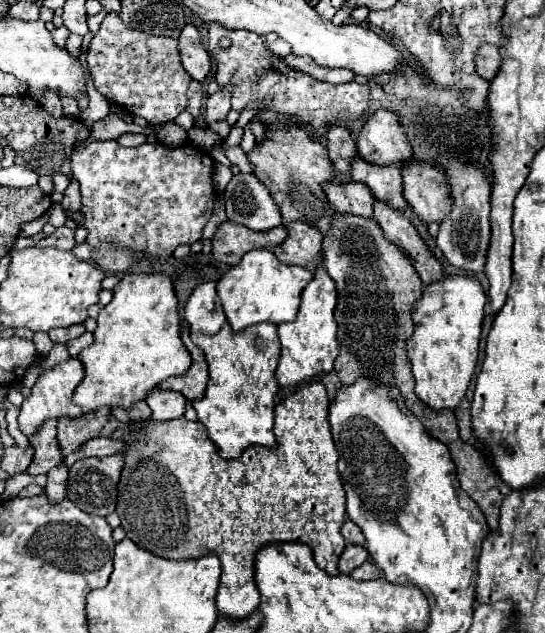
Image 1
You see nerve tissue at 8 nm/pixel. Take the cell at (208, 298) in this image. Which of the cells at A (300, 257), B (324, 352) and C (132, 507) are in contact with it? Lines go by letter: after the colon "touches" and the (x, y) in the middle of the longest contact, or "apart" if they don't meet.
A: apart
B: touches (279, 356)
C: touches (246, 447)

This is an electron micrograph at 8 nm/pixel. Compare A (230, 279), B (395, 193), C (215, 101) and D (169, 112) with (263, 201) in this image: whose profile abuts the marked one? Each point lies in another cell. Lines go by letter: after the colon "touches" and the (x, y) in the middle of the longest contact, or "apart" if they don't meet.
A: apart
B: apart
C: apart
D: apart

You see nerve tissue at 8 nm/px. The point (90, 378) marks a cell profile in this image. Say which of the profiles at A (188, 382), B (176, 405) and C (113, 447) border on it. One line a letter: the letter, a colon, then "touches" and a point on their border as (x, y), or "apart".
A: touches (190, 356)
B: touches (149, 392)
C: apart

